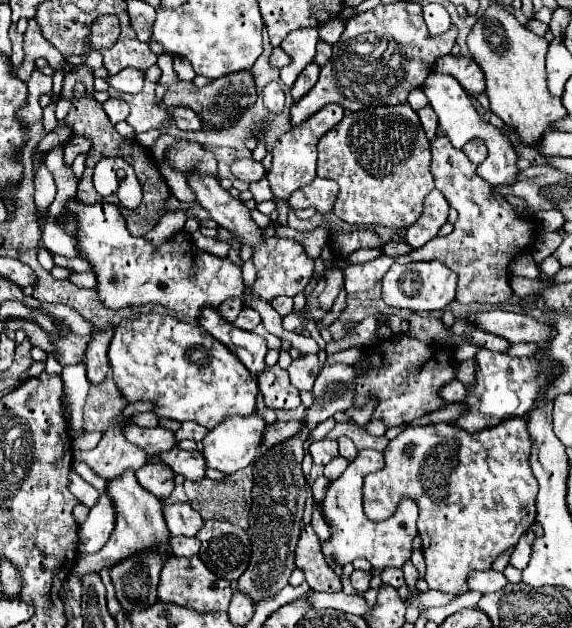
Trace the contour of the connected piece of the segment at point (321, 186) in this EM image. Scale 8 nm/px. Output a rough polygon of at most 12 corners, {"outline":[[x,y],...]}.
{"outline":[[317,176],[289,196],[291,208],[333,210],[339,188]]}

